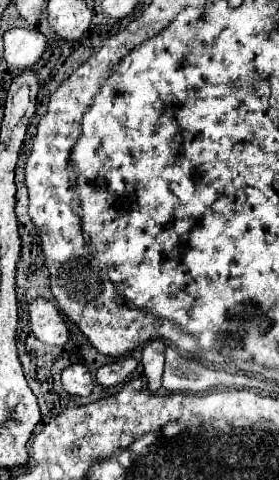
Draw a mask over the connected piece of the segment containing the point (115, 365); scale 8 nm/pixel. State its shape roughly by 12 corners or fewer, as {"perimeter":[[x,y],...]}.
{"perimeter":[[117,359],[99,367],[95,379],[103,387],[123,383],[137,361]]}

